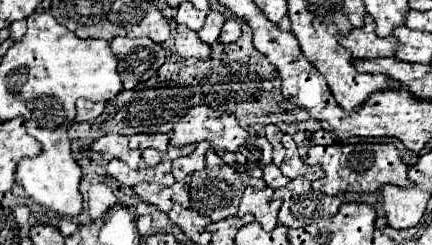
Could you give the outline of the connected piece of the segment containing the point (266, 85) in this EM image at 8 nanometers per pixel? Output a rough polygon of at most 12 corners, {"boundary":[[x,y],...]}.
{"boundary":[[249,25],[207,59],[169,53],[107,103],[103,133],[171,133],[195,105],[241,127],[277,125],[299,151],[339,145],[303,109]]}

